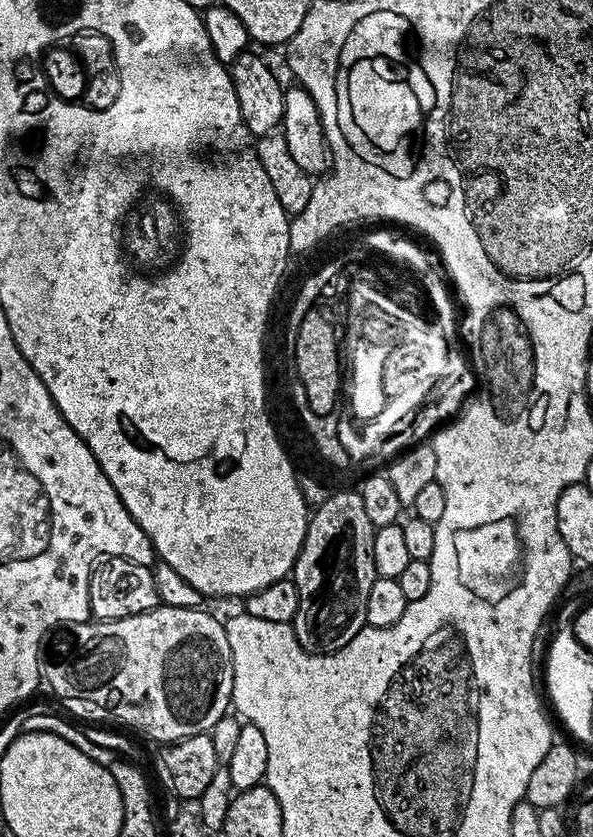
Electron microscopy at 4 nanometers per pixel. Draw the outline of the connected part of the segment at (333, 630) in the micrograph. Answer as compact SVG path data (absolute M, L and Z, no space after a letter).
M309 515L306 538L300 547L296 565L292 567L290 579L295 582L298 590L298 610L291 622L298 642L307 652L312 652L316 656L325 656L342 650L342 646L334 646L332 642L336 642L348 630L348 626L356 620L358 612L366 614L366 597L360 594L356 566L356 540L332 540L328 536L326 546L318 558L316 584L316 520Z

